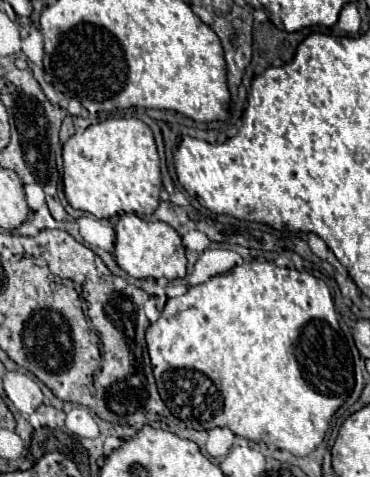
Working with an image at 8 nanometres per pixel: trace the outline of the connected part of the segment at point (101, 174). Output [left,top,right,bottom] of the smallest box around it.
[63,117,162,219]

